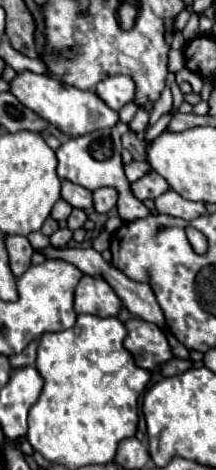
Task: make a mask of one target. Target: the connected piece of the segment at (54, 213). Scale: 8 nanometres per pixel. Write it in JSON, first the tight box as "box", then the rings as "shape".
{"box":[51,200,73,222],"shape":[[[57,200],[55,206],[53,206],[53,210],[51,210],[51,218],[55,218],[57,222],[59,222],[59,220],[67,220],[69,214],[71,214],[71,210],[73,210],[73,208],[71,208],[65,200]]]}

